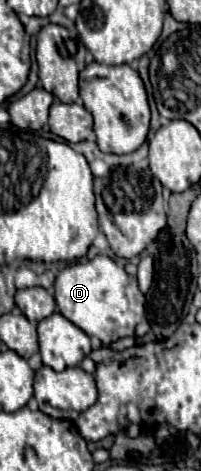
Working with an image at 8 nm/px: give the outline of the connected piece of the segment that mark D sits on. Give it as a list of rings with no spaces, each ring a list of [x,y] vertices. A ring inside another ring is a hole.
[[[96,255],[92,261],[82,261],[62,269],[54,283],[54,299],[60,313],[80,327],[86,335],[110,345],[122,337],[132,337],[136,325],[144,319],[144,293],[138,289],[136,277],[130,277],[124,267],[116,265],[108,255]]]

